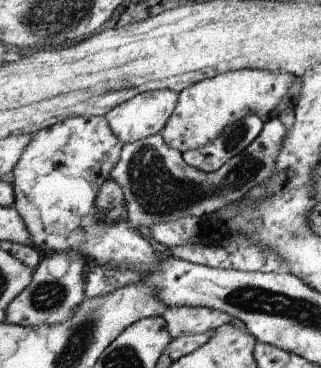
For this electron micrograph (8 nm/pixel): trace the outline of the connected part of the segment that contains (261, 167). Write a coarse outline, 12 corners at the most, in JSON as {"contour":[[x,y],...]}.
{"contour":[[270,118],[210,173],[161,133],[125,144],[112,179],[128,223],[207,217],[274,177],[288,129]]}

